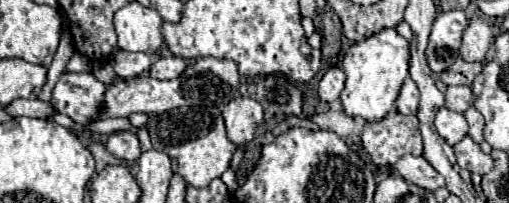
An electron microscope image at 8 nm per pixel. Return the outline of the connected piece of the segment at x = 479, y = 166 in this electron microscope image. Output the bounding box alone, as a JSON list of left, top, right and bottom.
[455,137,493,175]

